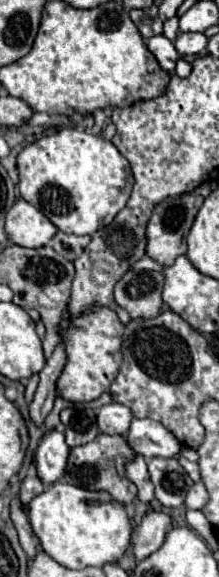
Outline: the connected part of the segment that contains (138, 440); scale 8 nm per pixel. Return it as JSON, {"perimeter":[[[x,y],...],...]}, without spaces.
{"perimeter":[[[133,418],[127,440],[129,446],[145,458],[175,458],[183,448],[173,432],[169,432],[161,422],[155,422],[151,418]]]}

